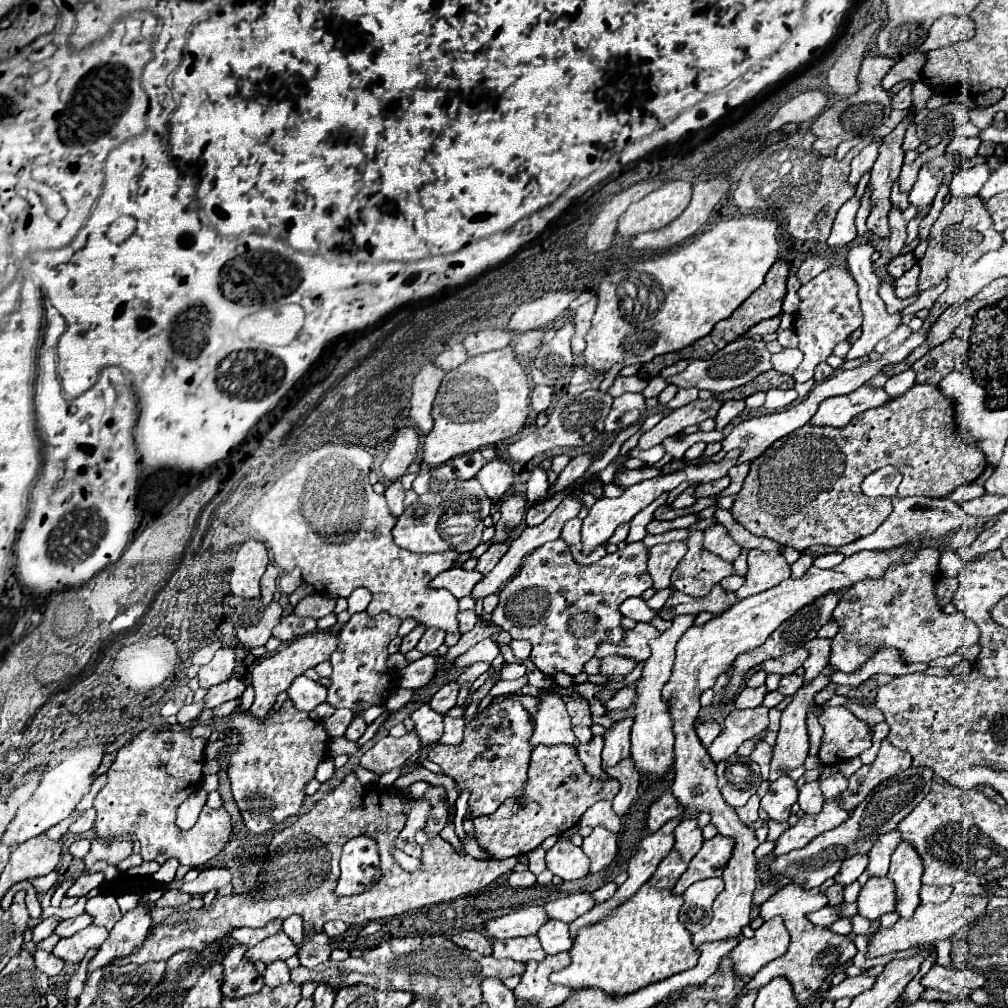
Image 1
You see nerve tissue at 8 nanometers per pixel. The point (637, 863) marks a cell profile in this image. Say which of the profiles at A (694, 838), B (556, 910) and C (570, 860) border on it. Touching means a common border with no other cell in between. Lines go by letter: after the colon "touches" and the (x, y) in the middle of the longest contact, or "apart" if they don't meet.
A: touches (674, 831)
B: touches (582, 915)
C: apart

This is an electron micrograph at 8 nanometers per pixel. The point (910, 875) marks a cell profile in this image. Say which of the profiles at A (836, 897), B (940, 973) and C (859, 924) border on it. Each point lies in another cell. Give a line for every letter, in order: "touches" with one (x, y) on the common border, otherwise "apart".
A: apart
B: apart
C: apart

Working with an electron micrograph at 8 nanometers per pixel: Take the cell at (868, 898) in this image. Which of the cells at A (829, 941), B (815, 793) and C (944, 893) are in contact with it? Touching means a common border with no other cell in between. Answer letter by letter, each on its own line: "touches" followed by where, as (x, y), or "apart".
A: apart
B: apart
C: apart

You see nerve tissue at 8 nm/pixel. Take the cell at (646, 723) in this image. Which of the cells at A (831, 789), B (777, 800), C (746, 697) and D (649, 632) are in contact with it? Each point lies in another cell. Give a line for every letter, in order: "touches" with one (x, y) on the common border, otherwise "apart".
A: apart
B: apart
C: apart
D: touches (650, 646)

